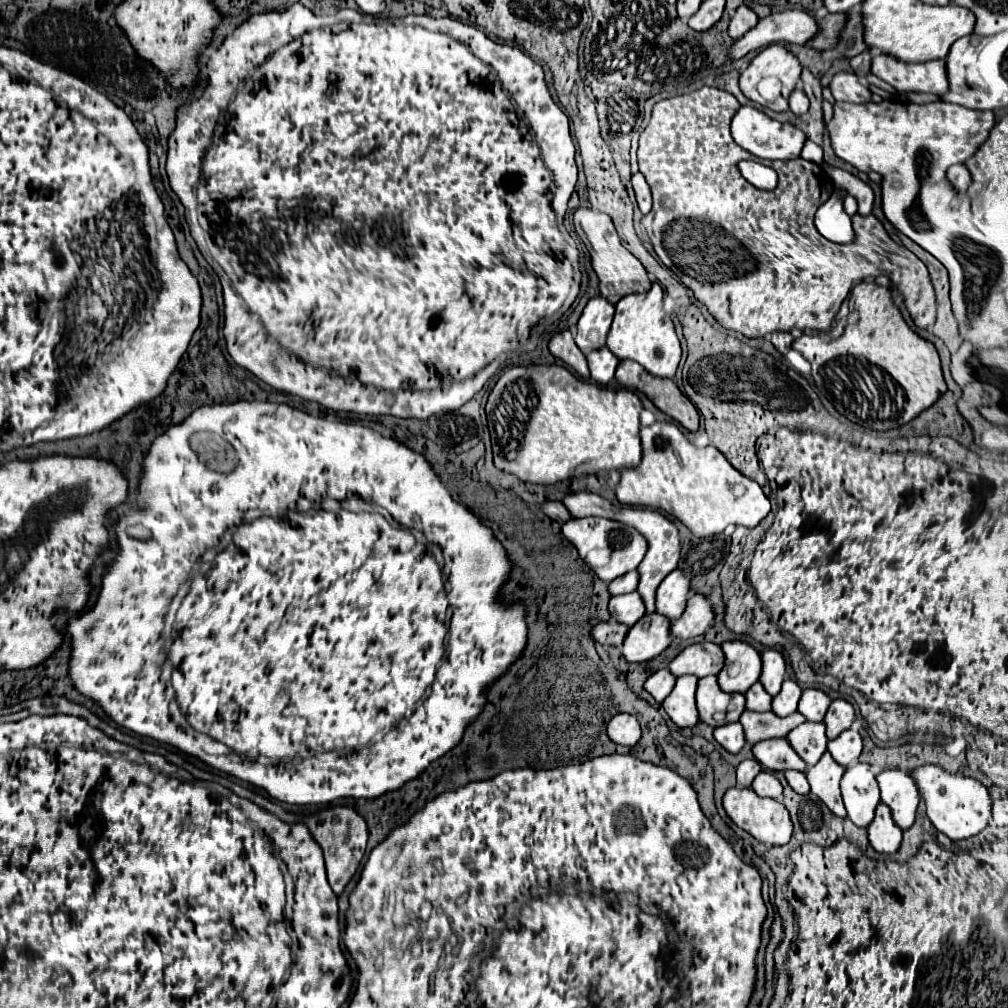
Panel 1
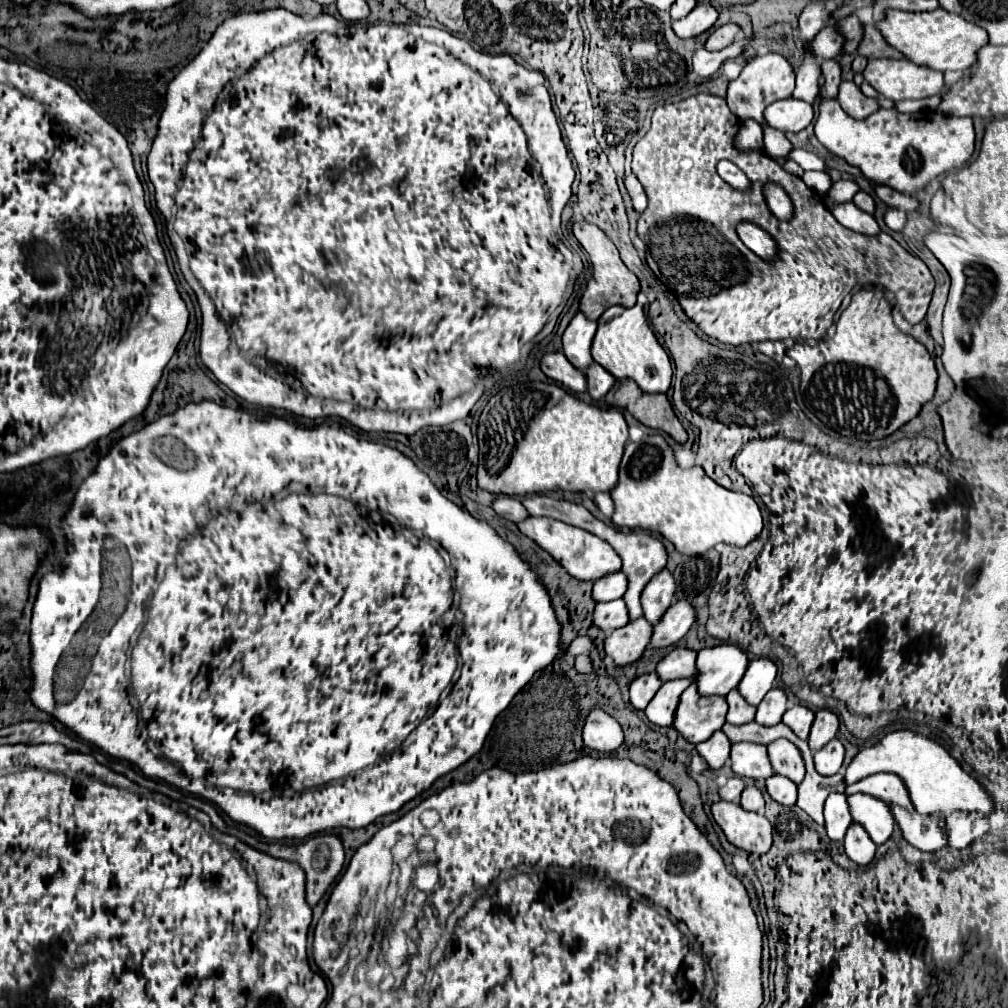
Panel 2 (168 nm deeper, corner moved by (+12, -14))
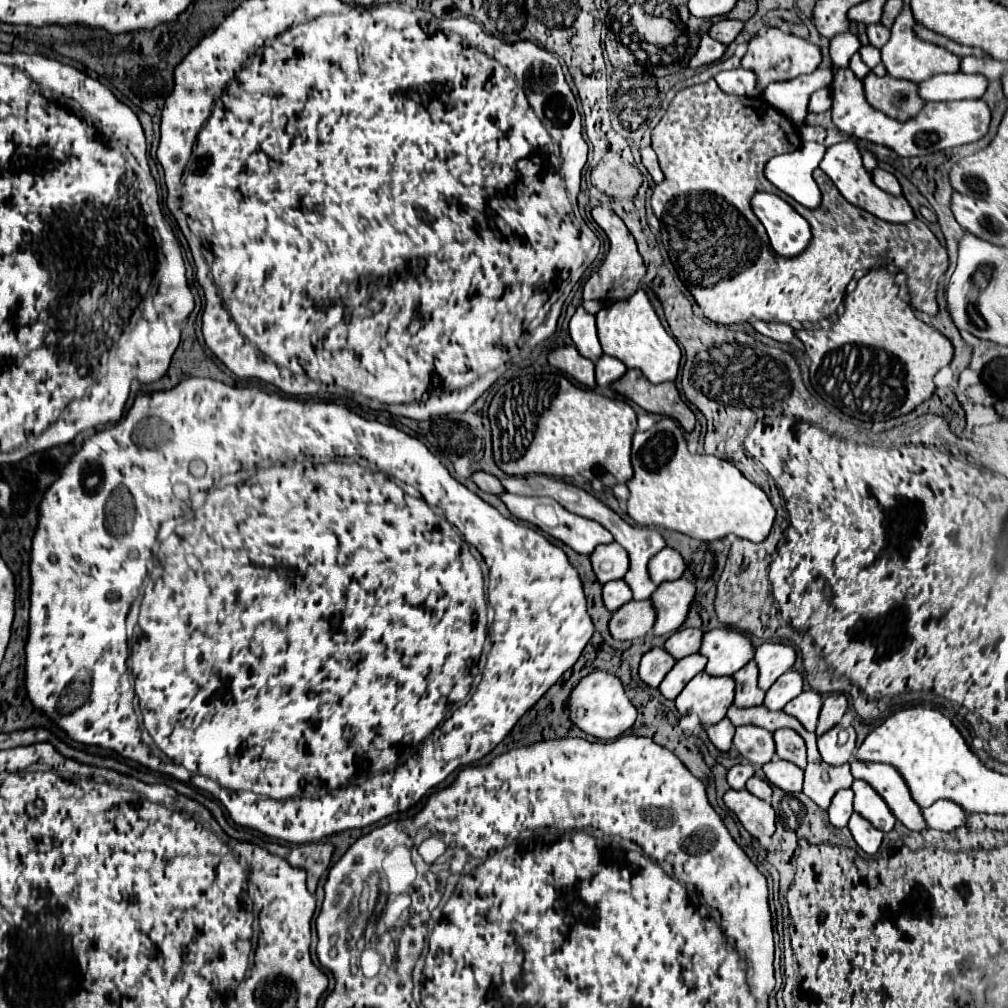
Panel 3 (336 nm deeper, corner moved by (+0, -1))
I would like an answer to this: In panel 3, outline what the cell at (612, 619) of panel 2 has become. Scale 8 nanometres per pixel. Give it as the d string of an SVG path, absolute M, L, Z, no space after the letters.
M615 579L603 585L603 599L609 611L617 611L617 607L629 603L633 597L629 591L629 585L623 579Z

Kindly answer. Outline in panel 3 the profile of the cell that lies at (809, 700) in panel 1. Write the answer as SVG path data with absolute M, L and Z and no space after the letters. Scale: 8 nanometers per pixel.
M803 691L799 697L789 701L783 711L795 717L807 731L815 731L817 717L821 711L821 697L815 691Z

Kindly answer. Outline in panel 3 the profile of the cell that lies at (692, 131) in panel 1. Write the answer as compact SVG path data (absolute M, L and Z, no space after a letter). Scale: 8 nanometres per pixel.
M709 79L707 83L681 89L653 129L653 149L659 157L665 179L653 189L651 207L669 233L669 259L703 315L721 325L749 321L751 317L761 321L799 321L813 325L837 311L845 297L845 287L853 279L855 271L871 269L879 263L879 253L887 253L887 259L891 259L897 269L905 269L911 261L911 305L927 315L937 315L939 305L935 299L935 285L947 271L947 249L939 243L933 231L919 219L905 225L885 223L861 207L849 205L821 169L815 171L815 181L823 193L821 205L817 209L807 209L797 201L791 203L811 223L813 239L809 247L797 257L779 257L773 251L763 225L751 209L751 197L757 191L781 193L771 181L767 181L763 169L773 155L793 152L802 145L799 129L791 123L793 121L789 117L771 107L765 99L727 95L717 87L715 79Z

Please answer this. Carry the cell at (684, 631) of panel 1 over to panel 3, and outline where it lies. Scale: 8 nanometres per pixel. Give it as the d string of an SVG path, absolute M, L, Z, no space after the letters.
M685 577L669 583L659 583L651 595L651 603L657 613L653 633L667 635L677 631L687 617L693 595L695 595L695 587Z

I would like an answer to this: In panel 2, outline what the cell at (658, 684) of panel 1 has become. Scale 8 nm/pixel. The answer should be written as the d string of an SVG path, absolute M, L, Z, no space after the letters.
M655 672L651 674L645 674L645 676L639 676L631 682L631 704L637 708L637 710L645 710L647 704L651 702L651 698L657 694L657 690L661 688L661 680Z

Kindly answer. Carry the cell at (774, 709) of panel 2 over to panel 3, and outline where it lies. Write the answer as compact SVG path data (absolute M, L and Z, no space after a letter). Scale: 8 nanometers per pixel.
M787 671L783 673L775 683L773 687L767 691L765 695L765 701L763 705L769 709L769 711L781 711L791 699L795 699L799 693L803 691L803 677L801 673L797 671Z

